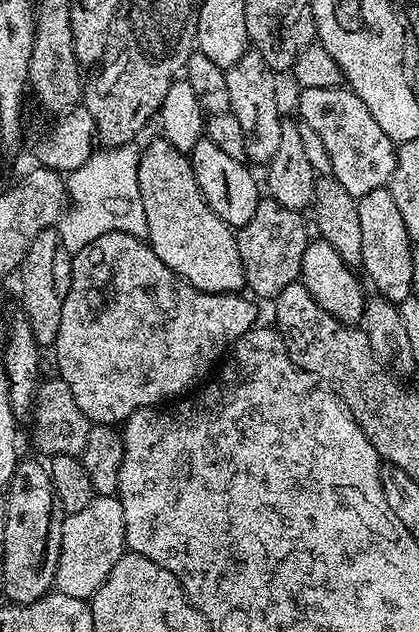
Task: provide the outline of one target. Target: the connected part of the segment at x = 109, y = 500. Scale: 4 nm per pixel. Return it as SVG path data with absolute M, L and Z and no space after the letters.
M96 495L86 505L86 509L78 509L78 513L64 515L58 527L58 543L60 539L60 556L56 559L54 570L54 587L57 592L66 597L78 597L91 600L92 594L110 577L110 569L118 565L118 561L126 553L124 542L124 514L122 505L116 495Z

